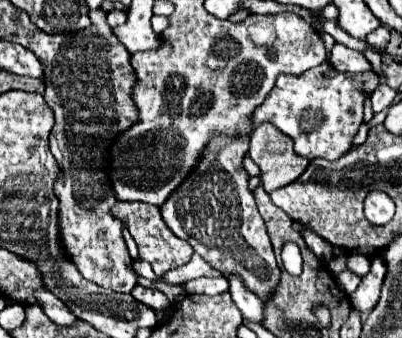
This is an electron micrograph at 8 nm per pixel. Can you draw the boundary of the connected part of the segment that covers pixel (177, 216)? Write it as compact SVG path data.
M249 135L213 137L187 179L161 205L161 215L169 229L187 241L195 253L199 253L225 277L227 273L239 275L243 285L247 285L247 289L251 289L267 305L279 285L281 269L275 261L253 193L249 191L249 175L241 163L247 153L247 143Z

